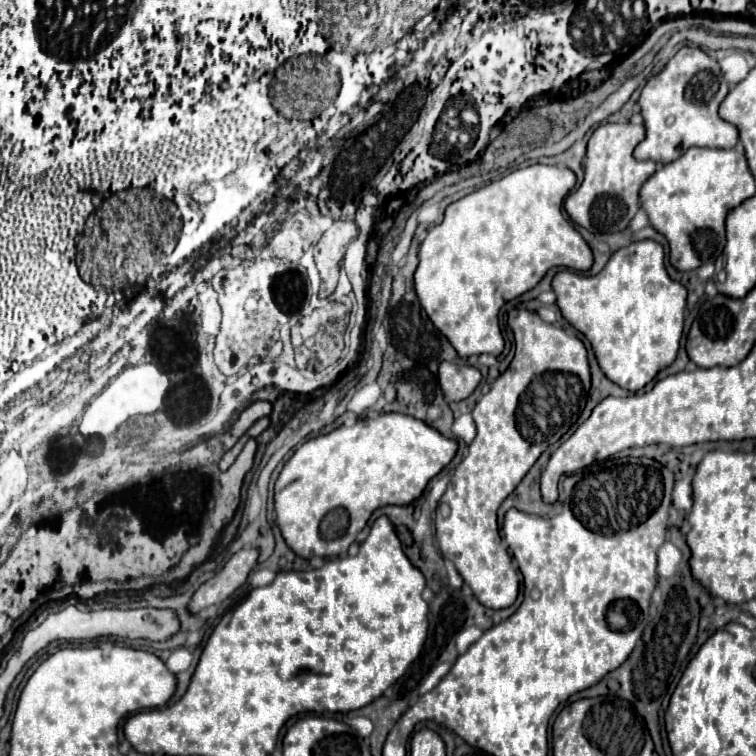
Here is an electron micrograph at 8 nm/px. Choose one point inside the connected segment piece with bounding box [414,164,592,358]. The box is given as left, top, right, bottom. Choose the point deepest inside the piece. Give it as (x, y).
(498, 242)

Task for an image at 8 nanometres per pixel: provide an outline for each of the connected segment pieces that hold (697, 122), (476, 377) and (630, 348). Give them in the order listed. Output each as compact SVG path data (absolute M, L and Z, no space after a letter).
M696 46L680 48L664 70L652 76L642 90L638 104L644 116L646 138L636 146L634 156L664 166L692 146L734 148L738 144L738 130L718 116L718 106L728 96L728 90L728 82L716 60Z
M442 362L438 378L446 402L460 402L476 390L482 376L474 366L456 366L452 362Z
M642 240L616 250L604 270L596 276L582 276L562 270L554 276L552 288L556 292L556 304L562 310L562 316L590 340L602 372L620 388L632 392L642 390L660 370L668 368L676 360L684 328L686 288L668 276L664 266L664 248L658 242Z

